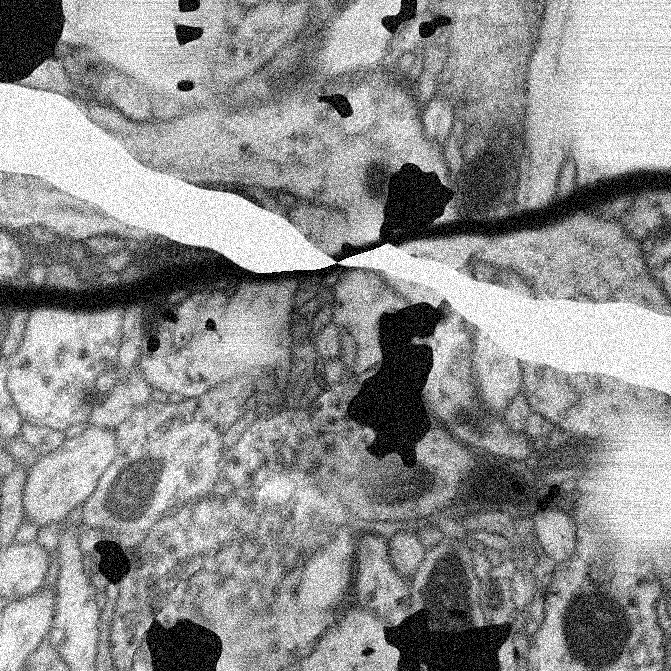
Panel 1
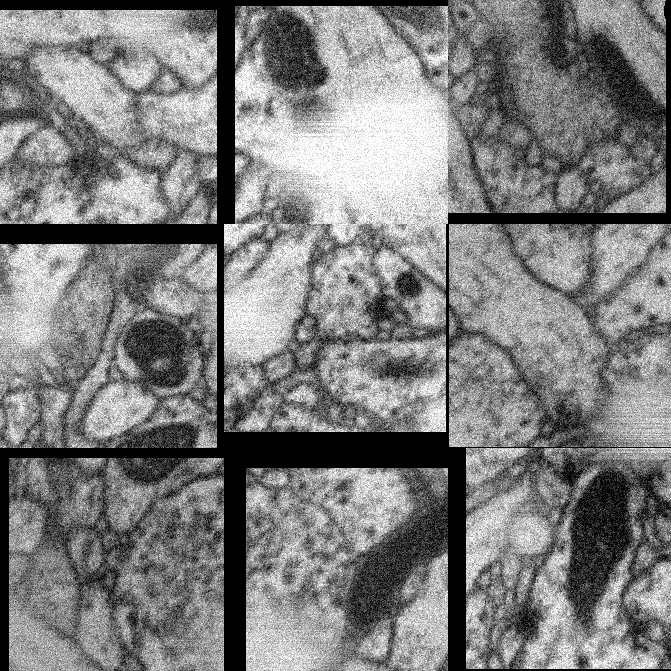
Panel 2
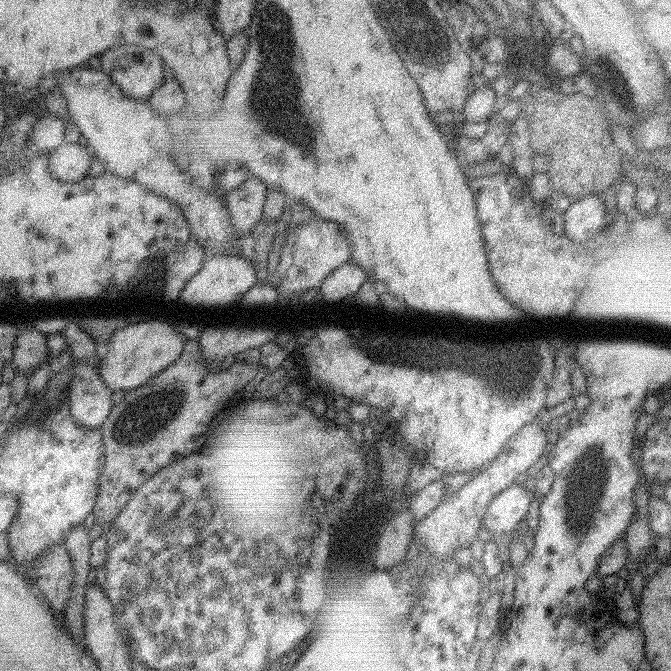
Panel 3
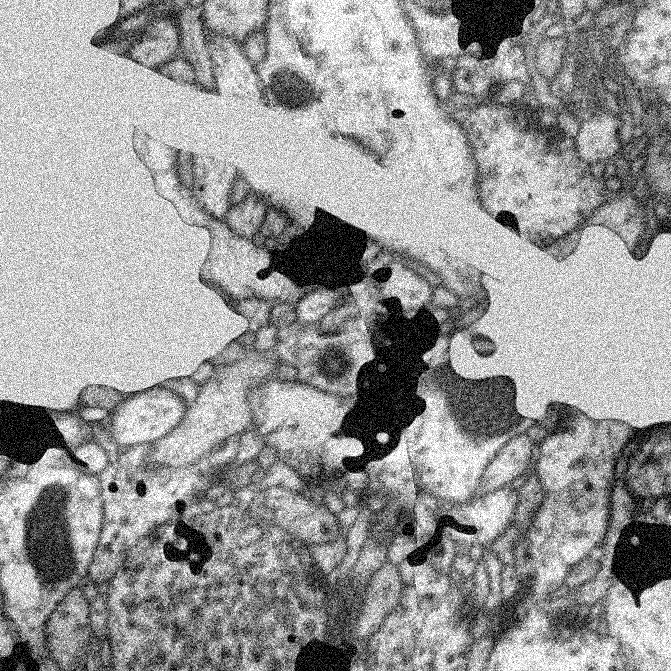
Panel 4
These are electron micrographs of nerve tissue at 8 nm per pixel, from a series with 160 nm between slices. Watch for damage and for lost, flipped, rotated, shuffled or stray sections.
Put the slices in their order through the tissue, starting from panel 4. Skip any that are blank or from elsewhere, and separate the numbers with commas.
4, 3, 2, 1

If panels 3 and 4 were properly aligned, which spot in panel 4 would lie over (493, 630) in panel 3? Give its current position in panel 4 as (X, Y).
(476, 642)

